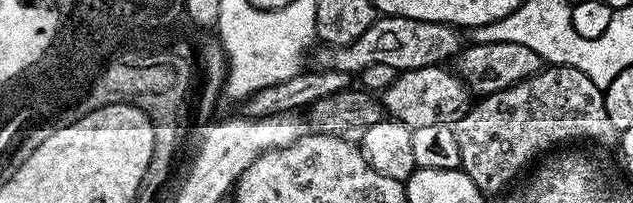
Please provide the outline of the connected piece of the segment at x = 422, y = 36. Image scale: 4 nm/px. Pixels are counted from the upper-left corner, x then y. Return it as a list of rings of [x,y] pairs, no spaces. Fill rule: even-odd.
[[[379,16],[355,40],[346,46],[321,48],[317,54],[316,65],[327,70],[338,70],[350,76],[360,75],[361,70],[371,68],[375,64],[387,64],[397,70],[414,70],[428,66],[440,66],[456,59],[463,49],[462,31],[448,22],[428,22],[427,20],[411,20],[403,16]]]

